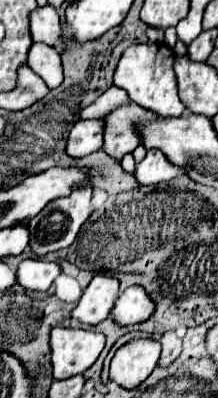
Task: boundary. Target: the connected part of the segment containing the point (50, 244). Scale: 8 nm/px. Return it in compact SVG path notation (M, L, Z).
M91 186L87 188L77 188L71 192L71 196L59 198L49 202L31 222L29 222L29 246L33 252L37 252L37 256L45 256L49 252L55 252L59 248L67 248L73 244L79 228L83 226L83 222L91 216L93 206L91 206Z

